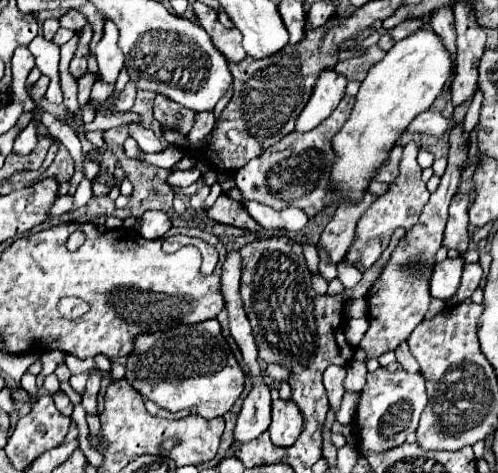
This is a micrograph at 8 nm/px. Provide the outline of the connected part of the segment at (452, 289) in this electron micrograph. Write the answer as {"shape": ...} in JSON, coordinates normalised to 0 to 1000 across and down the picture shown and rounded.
{"shape":[[[898,545],[882,554],[869,567],[861,592],[865,630],[902,634],[918,617],[918,605],[926,600],[926,571],[930,571],[930,545]]]}

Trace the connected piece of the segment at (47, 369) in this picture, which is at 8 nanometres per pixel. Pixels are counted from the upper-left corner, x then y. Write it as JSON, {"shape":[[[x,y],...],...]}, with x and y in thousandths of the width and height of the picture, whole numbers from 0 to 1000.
{"shape":[[[98,740],[82,753],[82,765],[86,765],[86,795],[98,795],[110,786],[114,770],[122,770],[131,761],[131,744],[122,740]]]}

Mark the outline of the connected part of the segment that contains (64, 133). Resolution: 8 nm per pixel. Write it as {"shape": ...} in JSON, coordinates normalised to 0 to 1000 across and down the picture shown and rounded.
{"shape":[[[86,237],[82,241],[82,258],[94,266],[94,258],[102,258],[94,271],[102,275],[102,283],[110,288],[110,292],[118,292],[122,296],[122,304],[139,317],[139,326],[143,326],[143,334],[151,338],[151,355],[159,355],[159,359],[167,359],[167,321],[163,321],[163,300],[159,300],[159,292],[155,292],[155,283],[147,279],[147,271],[139,271],[131,258],[122,258],[122,254],[114,254],[106,241],[98,241],[98,237]]]}

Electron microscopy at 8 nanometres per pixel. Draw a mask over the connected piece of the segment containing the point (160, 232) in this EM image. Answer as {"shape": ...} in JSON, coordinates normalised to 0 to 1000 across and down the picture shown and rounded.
{"shape":[[[295,444],[287,452],[287,474],[283,474],[279,495],[287,503],[295,503],[295,507],[315,507],[315,503],[327,503],[339,482],[343,482],[343,465],[339,465],[339,457],[331,448]]]}

